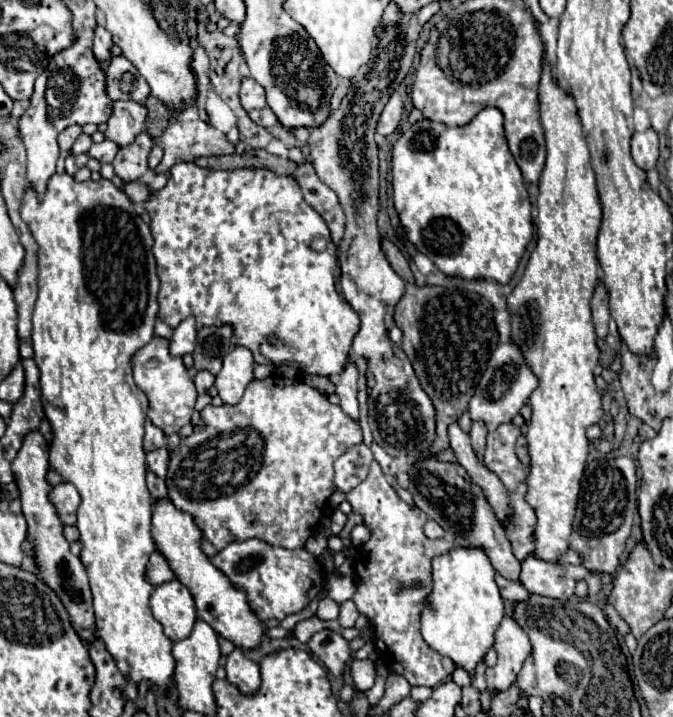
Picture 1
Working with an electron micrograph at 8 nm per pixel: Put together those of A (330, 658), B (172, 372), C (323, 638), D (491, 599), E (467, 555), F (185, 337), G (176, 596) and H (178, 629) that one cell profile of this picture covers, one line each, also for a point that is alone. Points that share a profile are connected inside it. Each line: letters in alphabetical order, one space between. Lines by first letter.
A C
B
D E
F
G H

